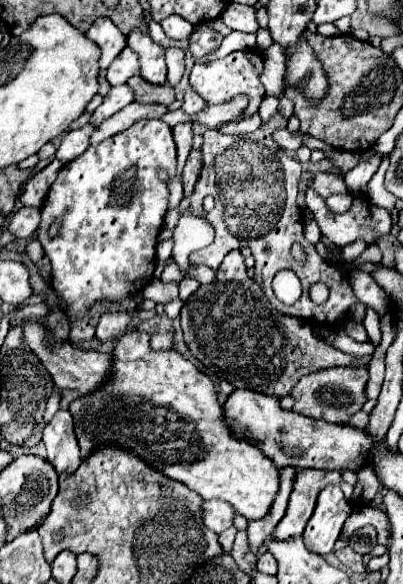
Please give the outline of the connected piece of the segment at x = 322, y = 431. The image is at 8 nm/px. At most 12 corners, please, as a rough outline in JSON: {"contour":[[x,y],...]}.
{"contour":[[235,389],[223,403],[235,437],[279,469],[359,469],[361,429],[285,411]]}

